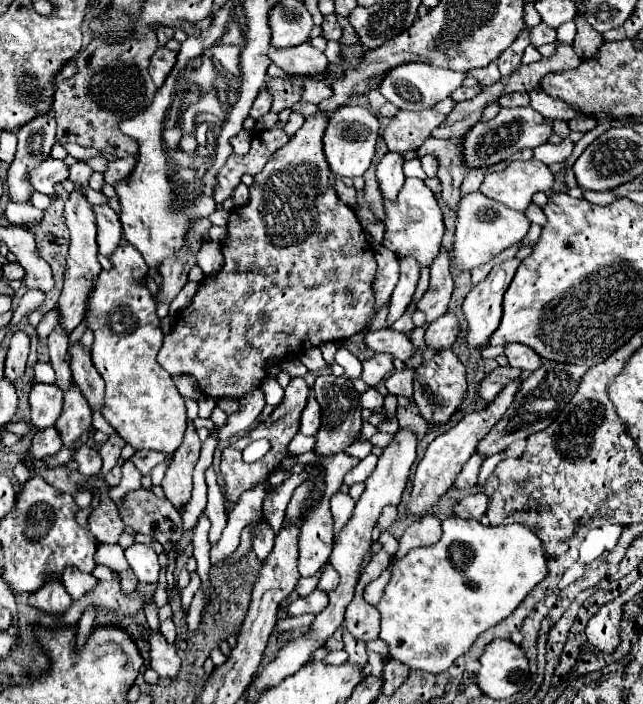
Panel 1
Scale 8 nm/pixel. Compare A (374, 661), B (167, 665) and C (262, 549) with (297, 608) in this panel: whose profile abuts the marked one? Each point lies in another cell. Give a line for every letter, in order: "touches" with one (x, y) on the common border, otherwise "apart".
A: apart
B: apart
C: apart

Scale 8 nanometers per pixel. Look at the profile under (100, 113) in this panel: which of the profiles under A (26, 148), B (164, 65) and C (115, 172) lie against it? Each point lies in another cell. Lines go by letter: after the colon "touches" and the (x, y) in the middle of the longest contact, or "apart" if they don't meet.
A: touches (54, 123)
B: touches (148, 70)
C: touches (126, 156)

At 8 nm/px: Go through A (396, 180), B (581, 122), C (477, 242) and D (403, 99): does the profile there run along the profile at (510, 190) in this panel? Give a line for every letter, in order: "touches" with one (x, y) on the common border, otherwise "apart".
A: apart
B: apart
C: touches (500, 202)
D: apart

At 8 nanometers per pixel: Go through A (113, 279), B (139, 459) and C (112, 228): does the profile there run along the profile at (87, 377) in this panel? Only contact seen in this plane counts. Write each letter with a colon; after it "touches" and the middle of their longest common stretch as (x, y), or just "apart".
A: touches (101, 378)
B: apart
C: apart

